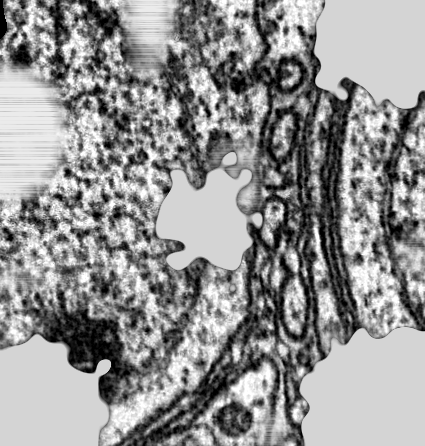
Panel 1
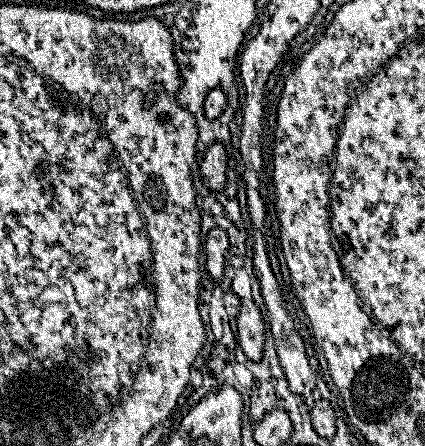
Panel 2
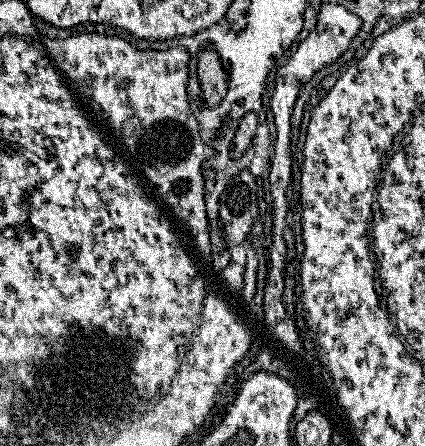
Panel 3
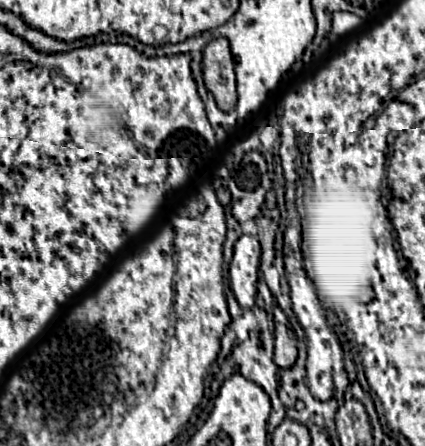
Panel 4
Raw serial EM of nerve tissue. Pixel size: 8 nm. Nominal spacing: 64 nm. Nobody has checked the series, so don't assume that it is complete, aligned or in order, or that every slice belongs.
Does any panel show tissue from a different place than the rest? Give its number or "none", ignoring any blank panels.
none

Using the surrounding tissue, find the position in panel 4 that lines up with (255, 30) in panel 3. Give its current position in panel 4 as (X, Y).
(266, 37)

